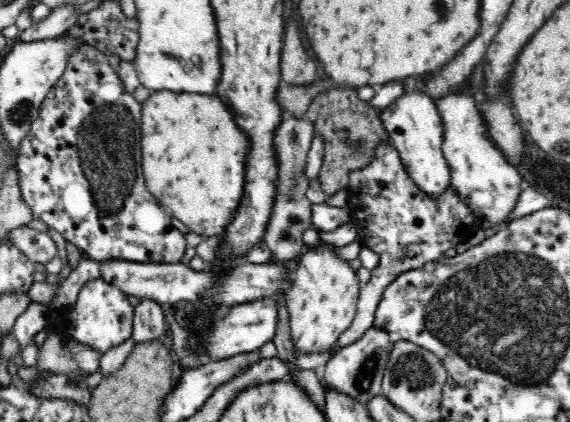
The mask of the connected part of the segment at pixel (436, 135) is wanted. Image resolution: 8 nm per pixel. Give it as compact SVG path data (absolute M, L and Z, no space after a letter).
M424 91L405 92L398 96L390 106L380 109L380 121L384 125L384 131L388 135L388 142L398 151L401 161L408 171L410 178L418 185L420 190L427 192L430 196L438 198L444 188L451 184L450 167L442 154L442 119L436 109L434 98Z

